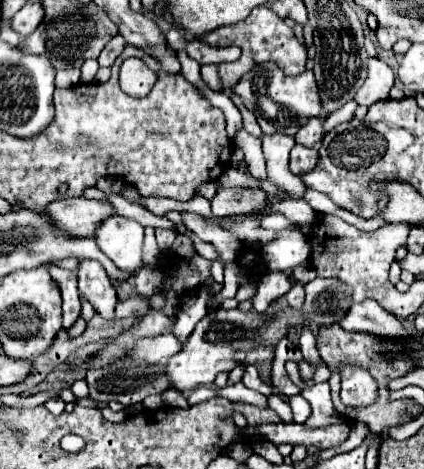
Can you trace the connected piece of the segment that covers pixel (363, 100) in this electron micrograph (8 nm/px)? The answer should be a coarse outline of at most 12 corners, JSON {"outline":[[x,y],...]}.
{"outline":[[370,58],[368,78],[356,92],[360,106],[388,100],[394,72]]}

